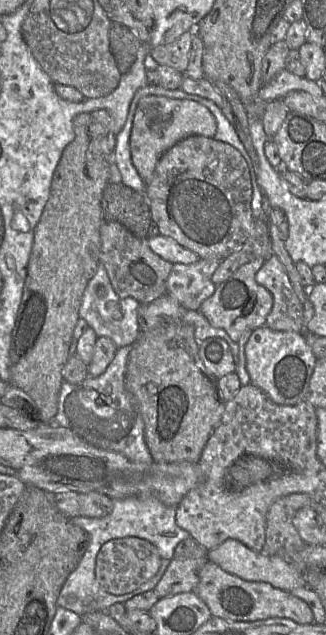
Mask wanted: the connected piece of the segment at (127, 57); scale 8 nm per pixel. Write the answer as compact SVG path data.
M119 23L111 24L109 41L119 71L127 73L136 60L142 41L132 29Z

